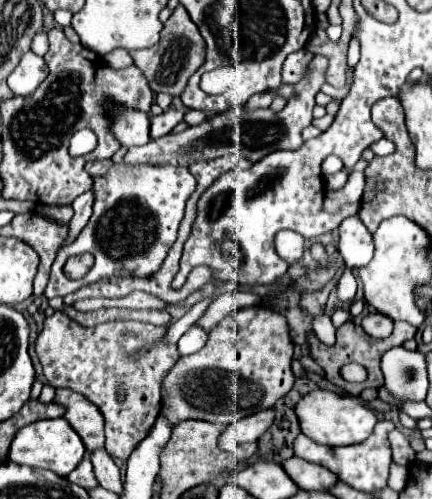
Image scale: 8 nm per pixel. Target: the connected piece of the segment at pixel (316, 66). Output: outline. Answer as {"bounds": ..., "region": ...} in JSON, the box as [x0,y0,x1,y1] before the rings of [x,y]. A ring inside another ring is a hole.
{"bounds":[125,55,327,165],"region":[[[315,55],[313,61],[307,67],[307,73],[299,83],[293,87],[293,95],[287,101],[285,109],[279,113],[273,113],[271,109],[255,109],[255,111],[241,111],[241,107],[231,107],[225,113],[217,113],[209,119],[205,119],[197,127],[187,127],[181,133],[169,133],[161,139],[153,139],[147,145],[131,147],[125,161],[127,163],[151,163],[151,165],[191,165],[193,161],[201,159],[213,159],[221,155],[229,155],[239,151],[249,161],[259,161],[265,155],[277,151],[277,149],[299,149],[303,145],[301,131],[311,125],[313,121],[313,105],[315,95],[319,93],[321,85],[325,83],[325,71],[327,71],[327,59],[323,55]]]}

